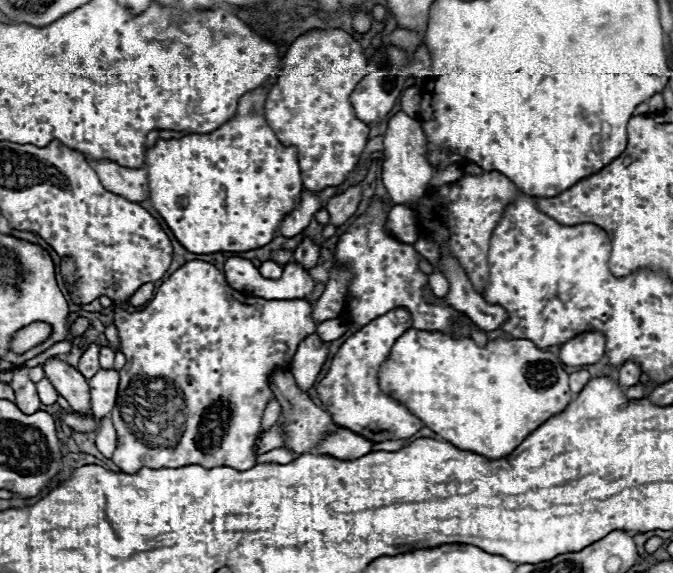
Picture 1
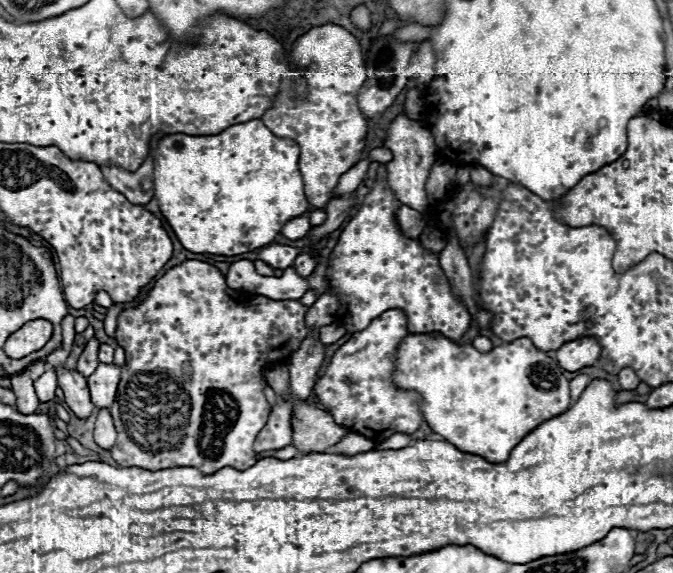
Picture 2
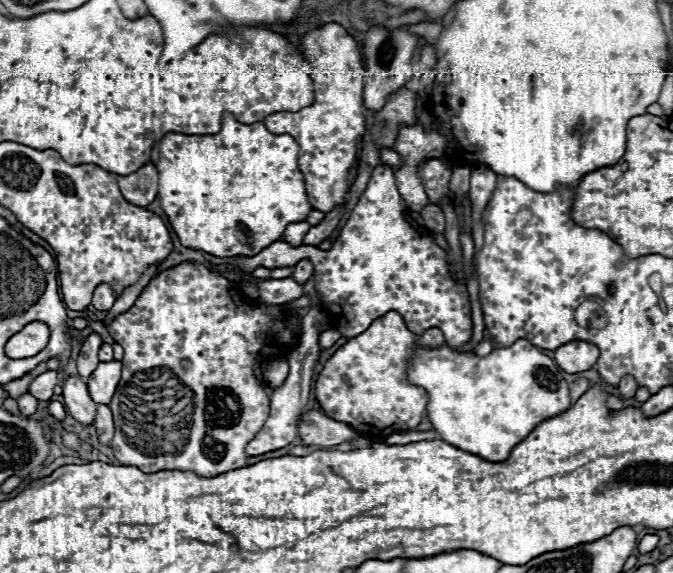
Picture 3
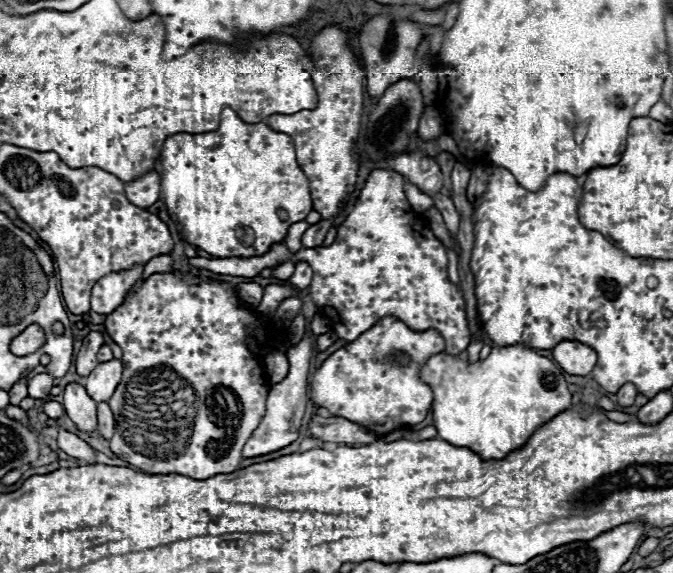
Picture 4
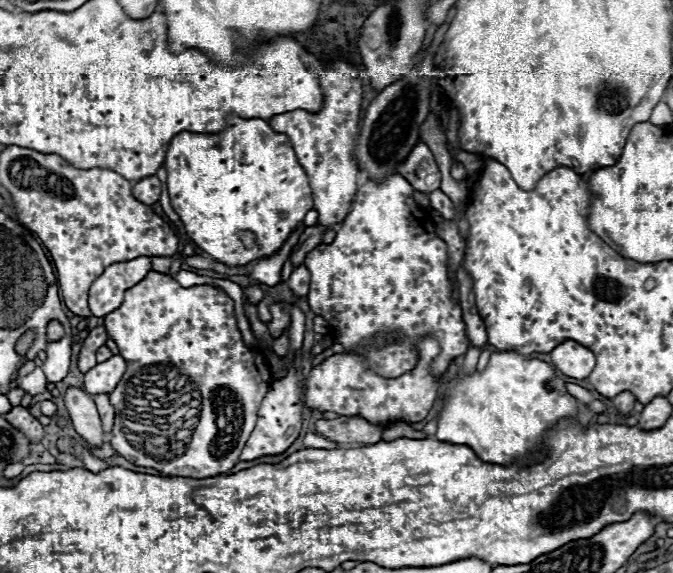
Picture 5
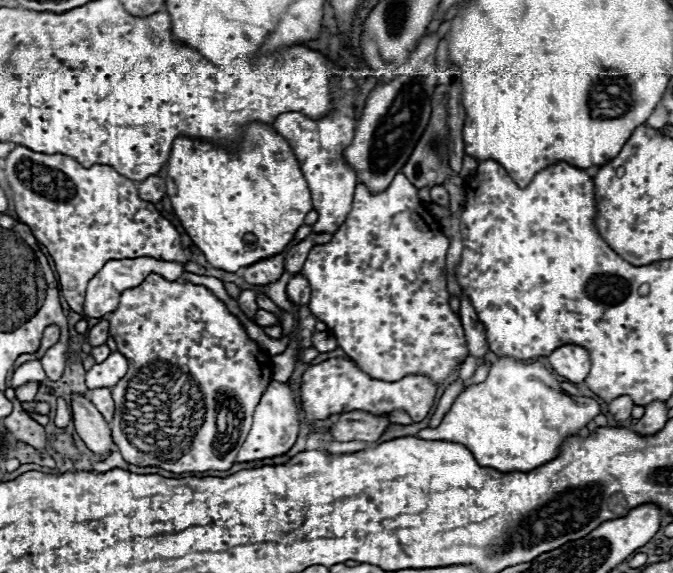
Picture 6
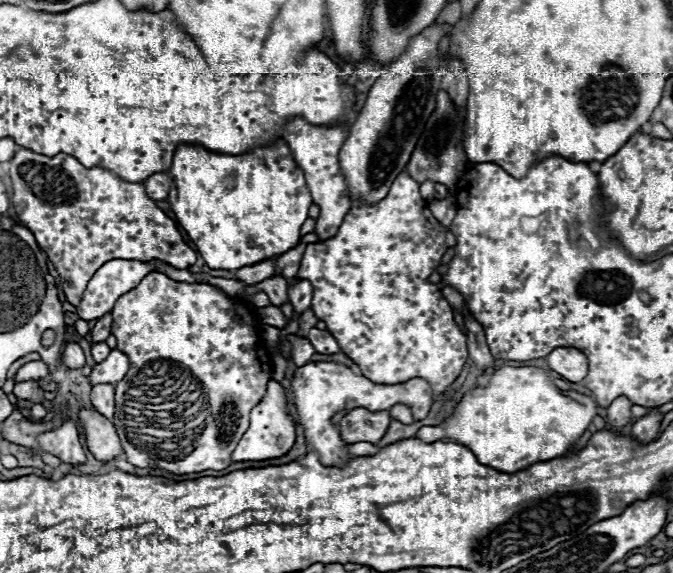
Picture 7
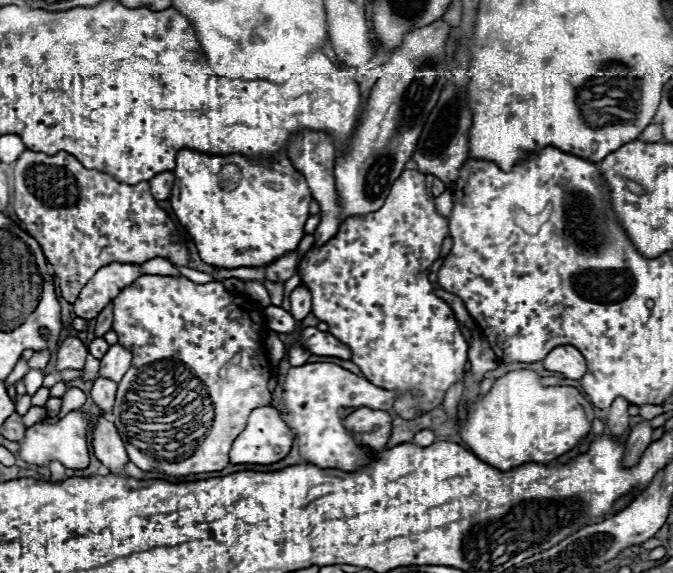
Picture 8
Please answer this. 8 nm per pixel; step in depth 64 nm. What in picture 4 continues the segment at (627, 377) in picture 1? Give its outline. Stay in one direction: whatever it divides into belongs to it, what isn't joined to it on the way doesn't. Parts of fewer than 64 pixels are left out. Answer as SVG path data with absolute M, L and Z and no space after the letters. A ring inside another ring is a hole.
M626 384L626 386L622 386L618 392L616 392L616 396L614 396L614 400L616 400L616 404L618 406L622 406L622 408L630 408L632 404L634 404L634 398L636 398L636 388L632 386L632 384Z

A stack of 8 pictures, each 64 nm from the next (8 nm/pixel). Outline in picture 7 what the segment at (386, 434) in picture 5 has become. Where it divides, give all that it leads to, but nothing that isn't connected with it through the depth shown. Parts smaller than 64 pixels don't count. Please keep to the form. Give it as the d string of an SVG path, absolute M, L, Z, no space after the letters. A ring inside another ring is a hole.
M504 366L494 372L488 388L476 388L468 392L460 400L460 404L454 408L452 416L442 426L434 426L434 428L424 426L418 430L416 438L426 444L442 440L442 438L454 438L456 442L468 446L482 464L496 468L500 472L516 472L516 470L528 468L530 464L546 462L546 460L562 456L592 424L592 418L596 416L596 408L598 406L594 402L584 406L572 400L564 390L552 384L552 380L546 376L544 370L536 366L522 366L522 368Z

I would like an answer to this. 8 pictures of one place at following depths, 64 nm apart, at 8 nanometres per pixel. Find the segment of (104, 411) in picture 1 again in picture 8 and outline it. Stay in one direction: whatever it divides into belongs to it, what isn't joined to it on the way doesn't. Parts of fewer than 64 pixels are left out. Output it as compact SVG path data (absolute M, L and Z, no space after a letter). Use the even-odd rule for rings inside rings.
M112 344L110 350L104 354L104 358L100 360L98 376L106 376L112 378L114 382L120 382L120 378L130 368L130 362L132 362L132 352L122 344Z

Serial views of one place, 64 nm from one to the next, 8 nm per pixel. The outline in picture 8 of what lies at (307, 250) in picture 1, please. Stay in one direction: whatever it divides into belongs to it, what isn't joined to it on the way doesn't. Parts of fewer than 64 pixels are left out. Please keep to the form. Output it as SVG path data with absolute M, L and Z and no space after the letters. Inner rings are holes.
M298 286L292 294L290 294L290 314L300 322L304 320L308 314L310 314L310 308L312 308L312 296L308 294L308 288L306 286Z

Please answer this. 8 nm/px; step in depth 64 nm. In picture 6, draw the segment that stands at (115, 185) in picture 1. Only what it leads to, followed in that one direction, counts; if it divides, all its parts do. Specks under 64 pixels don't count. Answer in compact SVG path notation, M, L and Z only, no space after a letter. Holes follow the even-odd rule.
M158 174L150 176L138 184L138 192L140 192L140 198L144 198L148 202L158 202L166 194L166 180L160 178Z

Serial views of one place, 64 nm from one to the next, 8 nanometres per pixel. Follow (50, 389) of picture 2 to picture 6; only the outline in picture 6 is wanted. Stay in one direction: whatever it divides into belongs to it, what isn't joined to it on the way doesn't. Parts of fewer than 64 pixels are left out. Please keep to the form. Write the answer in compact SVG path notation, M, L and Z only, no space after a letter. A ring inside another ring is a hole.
M32 360L32 362L26 362L20 368L16 368L10 384L16 388L26 382L42 382L42 380L46 380L46 372L44 372L40 360Z

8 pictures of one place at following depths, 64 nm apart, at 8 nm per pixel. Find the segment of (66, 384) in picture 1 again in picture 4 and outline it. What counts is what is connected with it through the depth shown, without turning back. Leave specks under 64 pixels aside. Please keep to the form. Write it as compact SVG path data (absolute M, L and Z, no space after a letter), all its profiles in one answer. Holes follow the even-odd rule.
M68 384L64 390L64 408L70 420L76 424L78 430L82 432L96 432L98 430L98 420L96 420L96 402L86 394L84 386L80 384Z

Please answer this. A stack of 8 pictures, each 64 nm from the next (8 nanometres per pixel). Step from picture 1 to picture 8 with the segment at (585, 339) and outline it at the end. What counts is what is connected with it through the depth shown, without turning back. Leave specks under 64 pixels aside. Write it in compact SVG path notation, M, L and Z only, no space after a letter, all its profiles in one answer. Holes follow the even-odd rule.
M558 346L544 360L544 368L568 380L580 380L586 372L586 360L574 346Z

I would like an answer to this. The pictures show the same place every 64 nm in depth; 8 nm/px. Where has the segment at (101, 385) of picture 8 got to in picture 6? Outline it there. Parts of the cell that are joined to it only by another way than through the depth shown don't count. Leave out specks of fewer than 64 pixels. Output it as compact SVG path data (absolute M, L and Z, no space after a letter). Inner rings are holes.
M96 388L96 390L90 390L88 392L88 398L90 402L102 412L102 416L112 422L112 416L114 416L114 400L112 400L112 390L110 388Z

